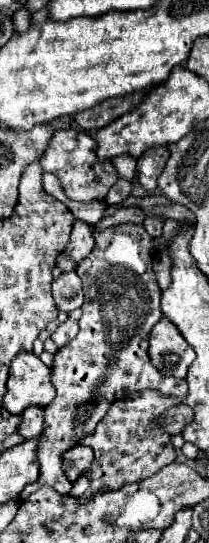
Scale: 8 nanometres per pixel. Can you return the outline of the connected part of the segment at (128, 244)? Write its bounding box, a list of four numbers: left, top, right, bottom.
[19,224,187,500]

